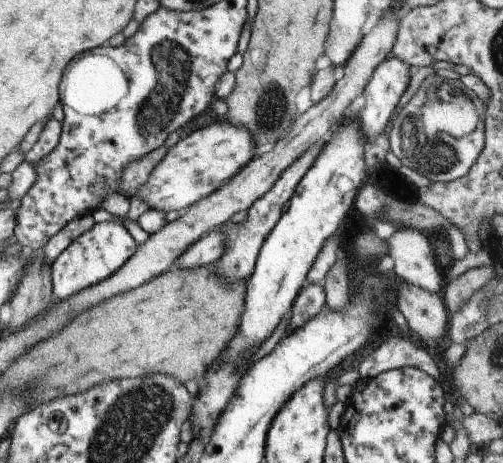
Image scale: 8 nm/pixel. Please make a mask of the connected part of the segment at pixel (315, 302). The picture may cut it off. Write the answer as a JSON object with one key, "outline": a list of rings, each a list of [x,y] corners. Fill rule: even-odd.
{"outline":[[[314,282],[307,285],[304,283],[293,300],[290,319],[284,331],[285,336],[300,324],[312,320],[325,306],[323,285]]]}

